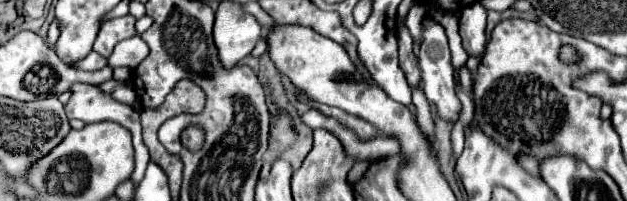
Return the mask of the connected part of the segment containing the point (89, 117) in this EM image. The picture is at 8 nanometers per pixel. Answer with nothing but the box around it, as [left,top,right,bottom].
[66,83,150,185]

